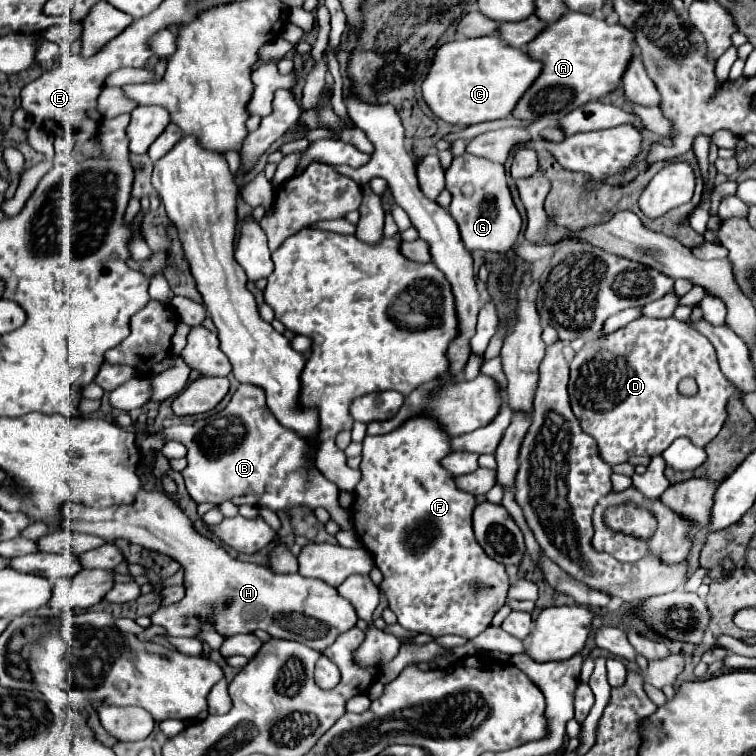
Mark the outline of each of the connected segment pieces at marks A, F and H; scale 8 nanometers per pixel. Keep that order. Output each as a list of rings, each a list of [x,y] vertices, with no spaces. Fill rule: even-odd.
[[[565,12],[557,22],[547,24],[543,28],[543,32],[537,34],[527,44],[525,52],[531,60],[541,62],[543,68],[541,68],[541,74],[537,76],[537,80],[531,84],[531,88],[519,98],[519,102],[515,104],[511,114],[523,122],[535,122],[539,118],[561,120],[563,116],[573,112],[575,106],[579,108],[581,104],[585,104],[589,100],[597,100],[597,98],[605,96],[607,92],[611,92],[613,88],[617,88],[617,84],[625,72],[625,64],[629,62],[629,56],[633,56],[633,34],[627,28],[623,28],[621,24],[609,26],[605,20],[599,20],[595,16],[587,16],[587,14],[579,14],[579,12]]]
[[[411,418],[389,434],[365,436],[363,478],[355,488],[353,526],[383,574],[379,590],[387,596],[391,612],[405,630],[433,638],[455,634],[471,640],[491,624],[495,612],[507,602],[511,580],[505,566],[489,558],[473,536],[471,510],[477,504],[475,496],[457,490],[453,474],[439,466],[449,450],[449,436],[429,418]]]
[[[155,486],[153,492],[139,490],[137,500],[129,506],[111,506],[111,508],[97,510],[97,508],[85,508],[83,504],[65,504],[62,529],[95,534],[107,542],[113,542],[117,538],[127,538],[135,544],[149,548],[149,550],[155,550],[155,552],[161,552],[161,554],[175,558],[185,568],[185,598],[175,602],[175,604],[163,606],[161,610],[157,610],[151,616],[153,624],[165,628],[169,636],[195,636],[199,630],[199,624],[195,618],[201,616],[201,618],[211,620],[215,630],[225,638],[233,636],[233,634],[253,632],[253,630],[261,628],[275,638],[291,638],[291,640],[297,640],[301,644],[307,644],[309,648],[321,652],[321,656],[323,656],[325,648],[331,646],[339,634],[351,630],[359,620],[357,612],[349,604],[349,600],[345,600],[333,586],[329,586],[317,578],[303,578],[299,574],[273,574],[267,566],[239,562],[239,560],[231,558],[221,546],[217,546],[215,542],[197,534],[193,530],[189,518],[175,506],[175,502],[171,498],[167,498],[159,490],[159,486]]]

